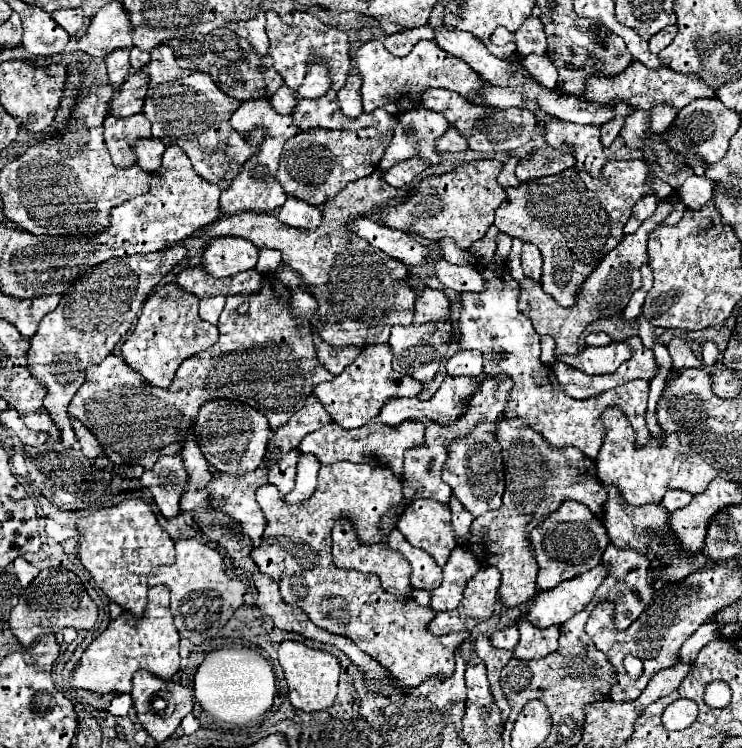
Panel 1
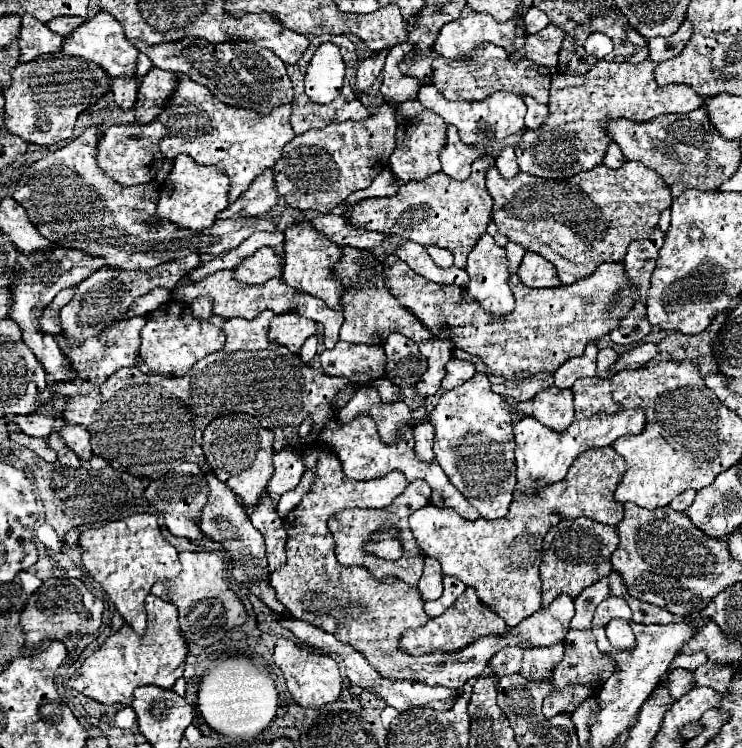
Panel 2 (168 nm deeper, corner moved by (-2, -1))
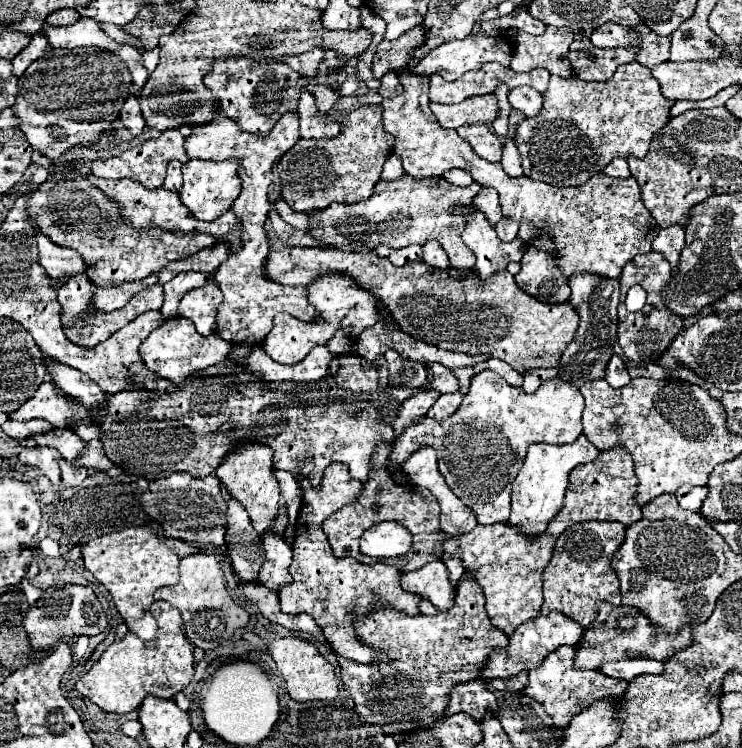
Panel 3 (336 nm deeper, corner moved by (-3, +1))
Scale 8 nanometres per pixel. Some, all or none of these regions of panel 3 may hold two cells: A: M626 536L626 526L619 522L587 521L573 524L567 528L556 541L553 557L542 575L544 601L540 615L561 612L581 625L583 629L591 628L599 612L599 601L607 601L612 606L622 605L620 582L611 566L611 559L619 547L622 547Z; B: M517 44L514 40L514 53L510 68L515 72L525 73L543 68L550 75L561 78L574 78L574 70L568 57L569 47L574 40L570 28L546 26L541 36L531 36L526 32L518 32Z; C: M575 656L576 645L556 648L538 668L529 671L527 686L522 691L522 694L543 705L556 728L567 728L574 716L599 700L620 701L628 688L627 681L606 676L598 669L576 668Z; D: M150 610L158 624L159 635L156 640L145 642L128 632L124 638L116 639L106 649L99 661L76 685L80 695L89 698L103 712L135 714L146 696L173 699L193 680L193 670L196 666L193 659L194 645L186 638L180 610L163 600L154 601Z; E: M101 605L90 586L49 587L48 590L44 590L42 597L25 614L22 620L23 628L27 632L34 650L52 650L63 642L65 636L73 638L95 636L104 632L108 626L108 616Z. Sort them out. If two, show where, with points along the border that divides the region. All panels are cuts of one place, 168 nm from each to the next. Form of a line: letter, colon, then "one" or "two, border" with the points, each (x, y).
A: one
B: one
C: one
D: one
E: one

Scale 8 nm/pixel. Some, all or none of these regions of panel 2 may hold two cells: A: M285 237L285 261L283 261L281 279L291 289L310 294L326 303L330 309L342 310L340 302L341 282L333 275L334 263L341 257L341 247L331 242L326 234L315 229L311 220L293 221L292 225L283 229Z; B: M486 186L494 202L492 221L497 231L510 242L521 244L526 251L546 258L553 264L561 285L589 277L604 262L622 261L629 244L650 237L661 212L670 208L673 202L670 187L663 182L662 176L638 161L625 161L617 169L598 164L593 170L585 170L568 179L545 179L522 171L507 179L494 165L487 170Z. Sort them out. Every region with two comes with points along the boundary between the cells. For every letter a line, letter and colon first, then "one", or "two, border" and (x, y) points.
A: one
B: one

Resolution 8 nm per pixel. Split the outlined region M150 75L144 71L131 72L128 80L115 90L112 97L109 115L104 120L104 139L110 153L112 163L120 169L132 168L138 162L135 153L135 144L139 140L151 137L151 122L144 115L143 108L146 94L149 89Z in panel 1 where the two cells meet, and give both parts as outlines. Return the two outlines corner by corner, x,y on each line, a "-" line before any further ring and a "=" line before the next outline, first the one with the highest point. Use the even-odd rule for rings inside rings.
144,71
131,72
128,80
115,90
109,112
116,117
127,118
143,112
150,75
=
144,112
121,118
109,113
104,120
104,139
112,163
120,169
132,168
138,162
135,144
151,137
151,122

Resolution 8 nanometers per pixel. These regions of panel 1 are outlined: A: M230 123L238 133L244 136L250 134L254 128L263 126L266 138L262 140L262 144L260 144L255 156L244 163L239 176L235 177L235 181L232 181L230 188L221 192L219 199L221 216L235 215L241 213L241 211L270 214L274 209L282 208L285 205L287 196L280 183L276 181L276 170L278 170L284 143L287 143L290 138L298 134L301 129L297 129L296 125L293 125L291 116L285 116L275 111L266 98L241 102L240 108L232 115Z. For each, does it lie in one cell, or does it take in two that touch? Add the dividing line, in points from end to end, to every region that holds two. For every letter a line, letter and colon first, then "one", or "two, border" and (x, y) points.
A: one

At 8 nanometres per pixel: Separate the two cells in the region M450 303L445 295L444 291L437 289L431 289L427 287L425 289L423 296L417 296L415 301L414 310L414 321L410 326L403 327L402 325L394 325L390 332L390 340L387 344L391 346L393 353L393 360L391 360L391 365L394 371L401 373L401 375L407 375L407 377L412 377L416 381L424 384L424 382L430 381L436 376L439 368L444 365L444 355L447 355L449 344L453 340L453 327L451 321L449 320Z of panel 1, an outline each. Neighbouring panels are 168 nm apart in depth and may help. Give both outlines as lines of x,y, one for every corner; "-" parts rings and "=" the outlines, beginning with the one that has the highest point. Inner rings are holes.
427,287
423,296
417,296
414,310
414,325
424,325
449,320
450,303
444,291
=
450,320
406,327
394,325
390,332
390,340
387,341
393,353
391,365
394,371
412,377
422,384
433,379
439,368
444,365
444,355
447,355
449,344
453,340
452,328

